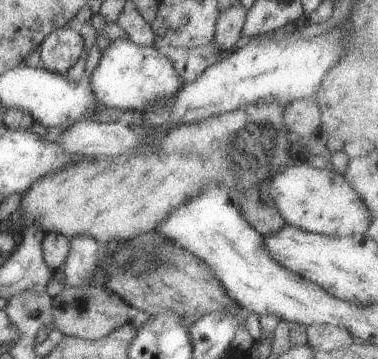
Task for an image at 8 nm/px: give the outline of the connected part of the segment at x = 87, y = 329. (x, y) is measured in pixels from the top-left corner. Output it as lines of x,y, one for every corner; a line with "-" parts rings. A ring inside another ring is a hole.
65,285
61,294
52,299
52,311
51,328
60,330
67,338
76,337
89,342
104,339
114,330
123,328
130,322
135,312
117,294
93,285
81,288

